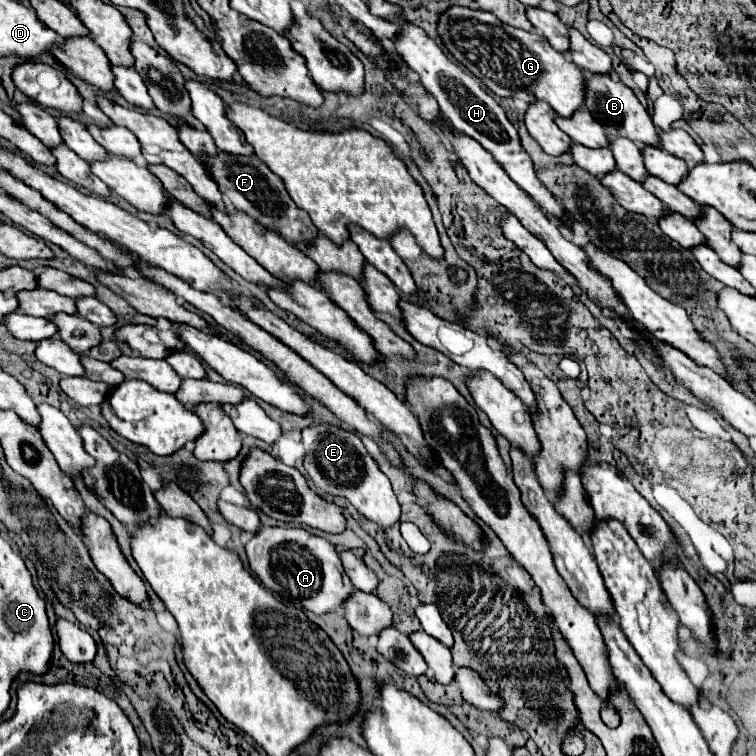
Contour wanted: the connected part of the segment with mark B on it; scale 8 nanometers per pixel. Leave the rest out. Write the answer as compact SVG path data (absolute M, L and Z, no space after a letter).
M588 74L584 110L588 110L594 116L594 120L598 120L602 124L608 138L624 136L632 142L642 142L646 146L660 146L660 136L658 136L646 108L636 100L632 90L626 88L622 82L618 82L614 76Z

